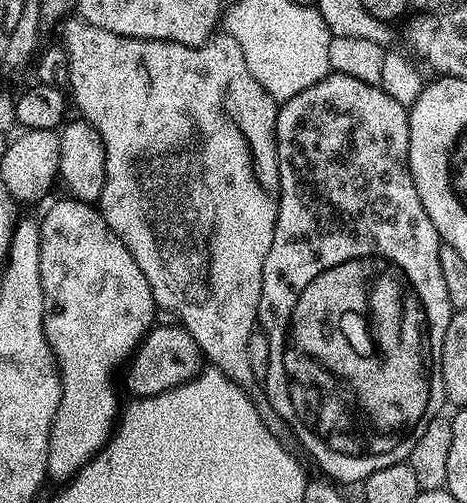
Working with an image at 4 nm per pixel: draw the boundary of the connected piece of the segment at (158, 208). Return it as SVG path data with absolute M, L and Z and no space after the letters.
M88 24L68 26L68 45L63 48L69 58L68 86L71 97L76 97L76 106L84 113L81 114L83 121L89 122L99 132L106 148L106 180L98 203L106 224L116 233L118 240L126 244L130 256L134 256L134 264L142 268L142 276L146 276L150 284L150 292L157 307L176 314L179 325L188 330L192 339L200 346L201 355L207 361L209 358L213 367L220 369L227 378L233 378L250 395L272 435L281 440L287 439L290 434L288 424L269 404L263 385L256 380L254 371L250 368L250 356L246 356L246 344L258 326L256 309L260 303L262 264L270 252L270 244L276 231L276 215L280 213L280 160L276 157L277 99L271 98L262 84L254 80L254 76L250 76L250 68L246 68L246 56L238 40L234 40L234 36L226 32L217 33L202 46L183 46L177 42L149 38L124 38L121 34Z

